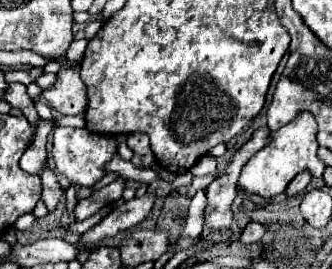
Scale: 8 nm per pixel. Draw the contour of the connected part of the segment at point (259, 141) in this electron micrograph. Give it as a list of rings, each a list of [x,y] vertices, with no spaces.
[[[268,127],[256,129],[254,135],[250,137],[250,141],[244,143],[234,153],[234,157],[228,163],[222,177],[209,184],[208,191],[206,191],[208,207],[206,207],[206,221],[204,221],[208,227],[212,227],[212,229],[230,227],[230,223],[232,223],[232,201],[236,197],[236,181],[240,177],[240,171],[254,153],[258,153],[266,143],[270,143],[270,139],[272,139],[272,131]]]

